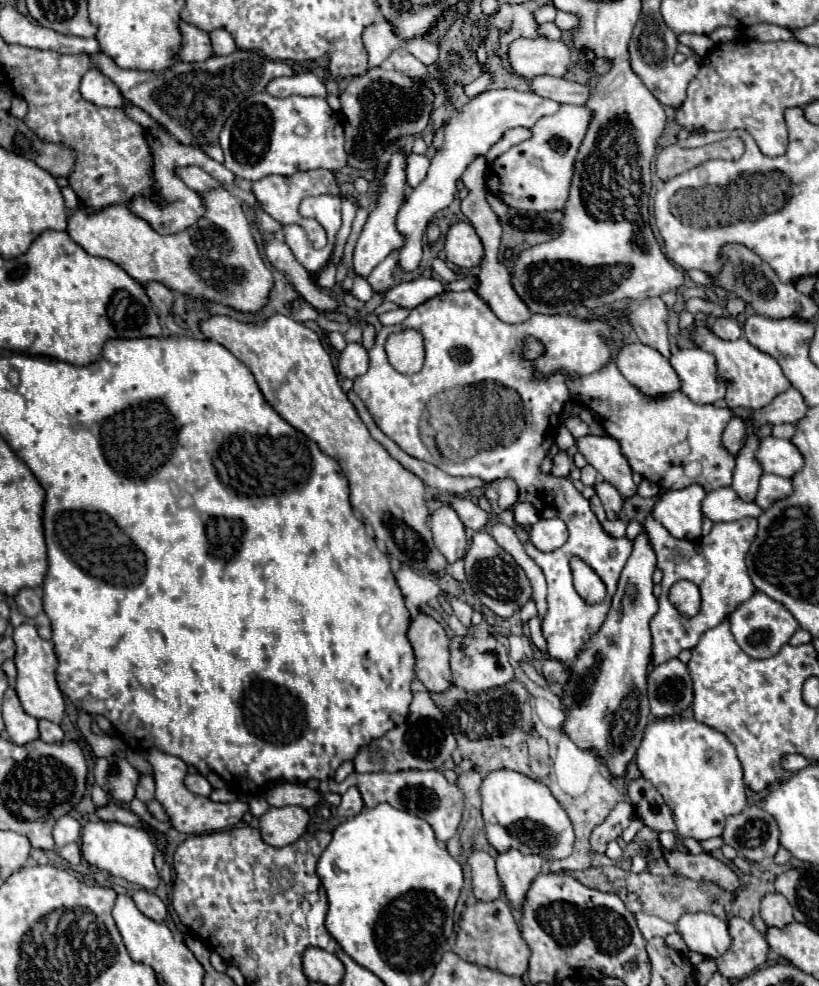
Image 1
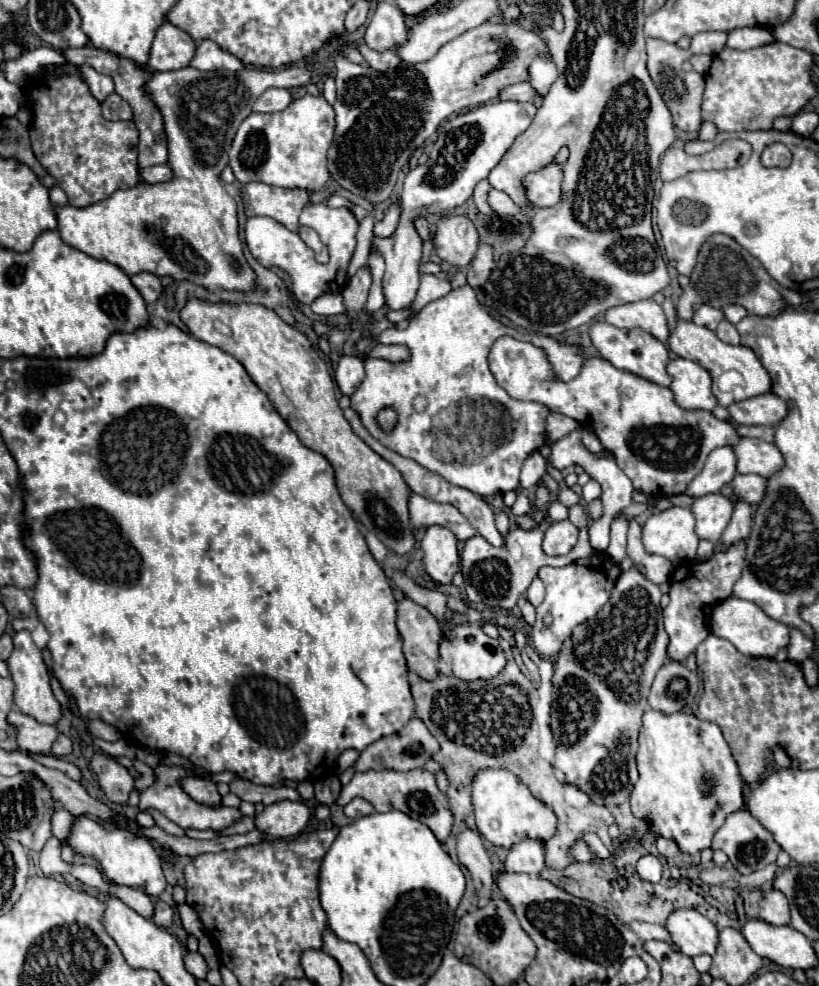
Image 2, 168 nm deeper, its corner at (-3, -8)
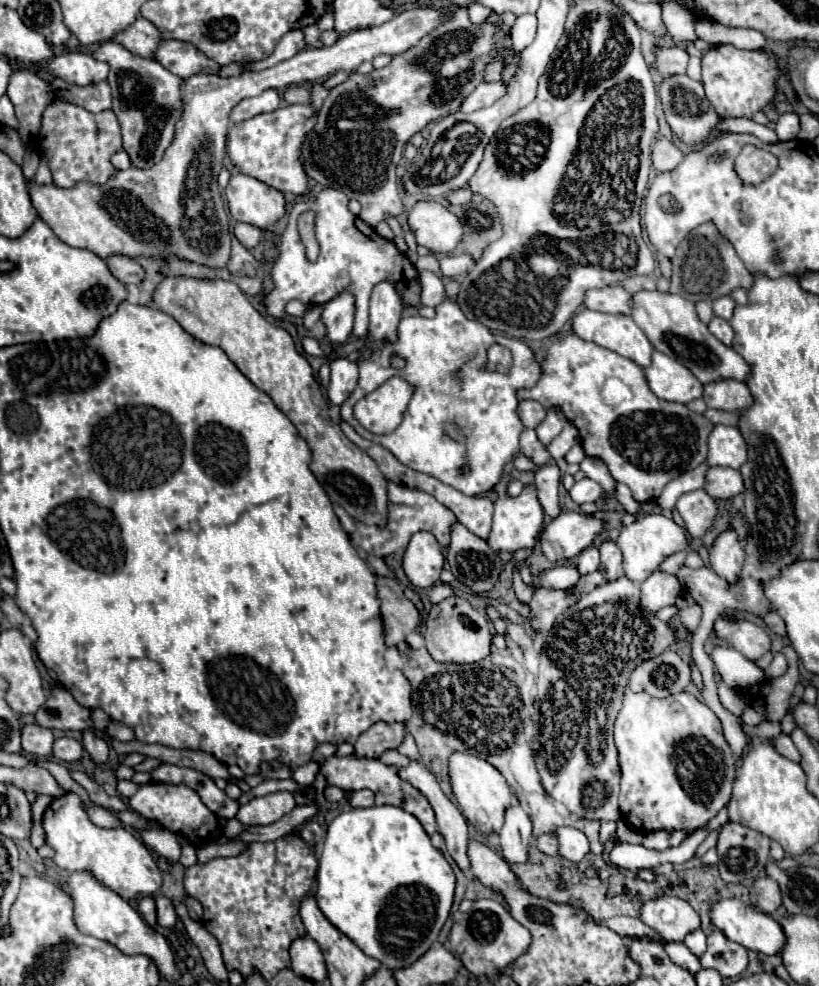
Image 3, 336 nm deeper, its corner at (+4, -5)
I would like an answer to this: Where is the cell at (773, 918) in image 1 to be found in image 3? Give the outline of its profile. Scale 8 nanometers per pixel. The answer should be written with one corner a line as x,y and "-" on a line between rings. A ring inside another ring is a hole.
770,877
756,879
754,885
750,887
750,901
756,909
760,909
764,913
776,911
782,905
782,895
780,895
778,883

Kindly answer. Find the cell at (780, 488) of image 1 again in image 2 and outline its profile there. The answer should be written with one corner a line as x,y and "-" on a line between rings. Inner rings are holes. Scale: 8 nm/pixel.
737,474
733,480
733,490
735,490
735,496
737,498
743,498
747,500
749,504
753,506
759,506
765,498
765,490
767,490
767,478
763,476
757,476
757,474

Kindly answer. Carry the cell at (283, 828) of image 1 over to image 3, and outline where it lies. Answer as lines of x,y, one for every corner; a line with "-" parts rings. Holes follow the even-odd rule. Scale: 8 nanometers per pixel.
288,791
268,793
264,797
254,797
246,805
240,807
238,819
246,825
270,825
290,813
296,807
294,795

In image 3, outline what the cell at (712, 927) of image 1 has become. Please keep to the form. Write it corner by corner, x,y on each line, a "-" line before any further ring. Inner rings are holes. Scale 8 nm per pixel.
662,895
640,907
640,919
656,929
666,941
684,941
684,937
700,927
698,913
680,897

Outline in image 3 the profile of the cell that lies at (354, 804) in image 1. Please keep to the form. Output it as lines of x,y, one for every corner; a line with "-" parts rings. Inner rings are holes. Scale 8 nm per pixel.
362,789
362,791
354,791
350,797
352,807
372,807
374,805
374,793
370,789

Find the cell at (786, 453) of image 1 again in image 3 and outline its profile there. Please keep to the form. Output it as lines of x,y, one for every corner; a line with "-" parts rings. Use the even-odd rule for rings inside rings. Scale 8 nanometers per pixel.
714,425
708,435
708,465
738,469
746,461
746,443
736,427

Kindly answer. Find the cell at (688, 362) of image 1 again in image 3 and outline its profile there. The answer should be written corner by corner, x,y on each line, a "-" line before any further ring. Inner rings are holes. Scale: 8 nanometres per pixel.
654,351
652,363
644,369
652,393
666,401
688,403
702,397
702,383
676,359

